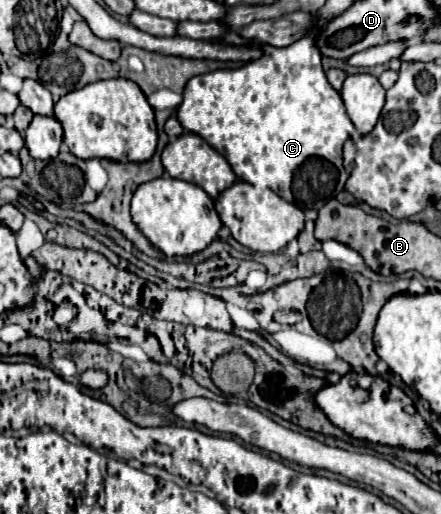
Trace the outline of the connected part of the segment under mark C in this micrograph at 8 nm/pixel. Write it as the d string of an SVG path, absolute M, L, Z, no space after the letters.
M318 29L282 49L262 44L264 55L238 69L222 69L192 77L178 109L182 127L200 135L210 147L226 157L240 181L268 187L300 209L308 209L308 201L310 209L320 209L344 189L348 173L342 165L342 145L354 131L340 93L328 83L320 65L320 53L314 45L316 33Z

